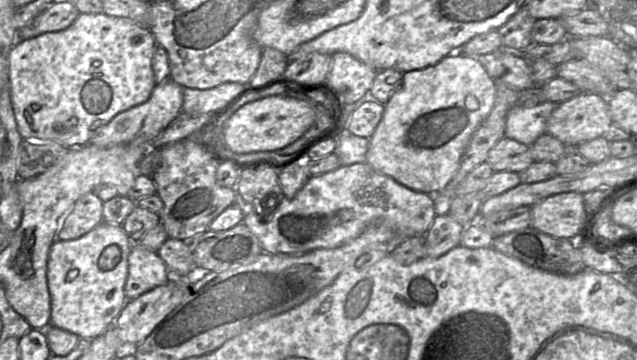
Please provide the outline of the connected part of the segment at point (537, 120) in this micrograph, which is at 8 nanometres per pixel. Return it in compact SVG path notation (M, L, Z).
M542 102L536 106L515 105L507 114L505 137L530 146L546 133L546 123L560 103Z

